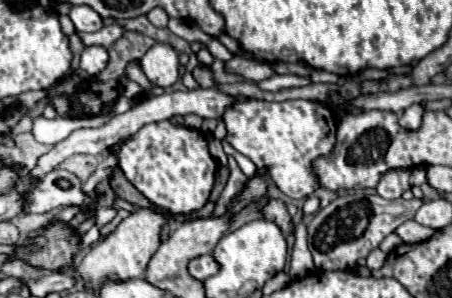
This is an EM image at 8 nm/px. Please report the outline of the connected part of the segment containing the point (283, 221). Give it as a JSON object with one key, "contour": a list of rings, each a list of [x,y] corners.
{"contour":[[[267,199],[267,203],[261,207],[261,213],[263,213],[263,219],[273,221],[285,235],[295,231],[293,219],[287,213],[287,205],[281,199]]]}

